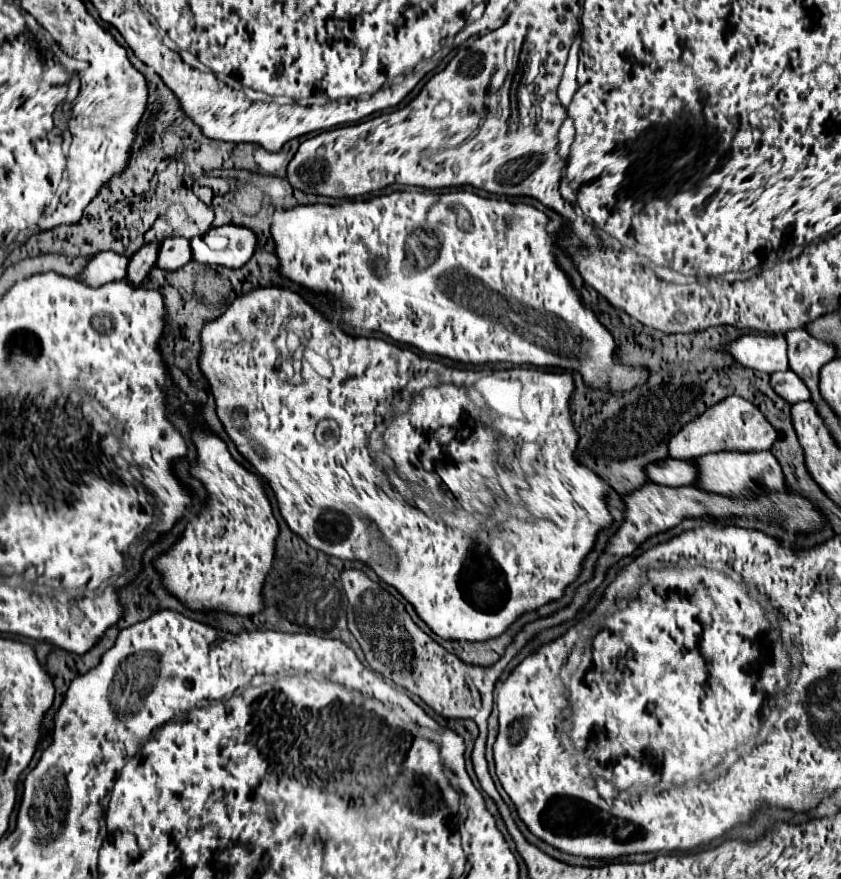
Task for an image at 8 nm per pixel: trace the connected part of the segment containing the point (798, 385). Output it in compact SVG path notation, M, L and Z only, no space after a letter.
M794 371L772 373L772 375L770 375L770 381L772 381L774 391L778 391L778 395L782 395L782 399L786 399L786 401L792 403L792 405L810 399L808 387L804 385L804 381L802 381Z

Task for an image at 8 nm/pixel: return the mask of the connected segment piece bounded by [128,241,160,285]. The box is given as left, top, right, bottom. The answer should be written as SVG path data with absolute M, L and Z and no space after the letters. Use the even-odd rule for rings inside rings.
M156 241L154 243L146 243L130 259L128 277L138 277L138 285L144 281L144 277L148 275L148 271L154 267L154 263L158 259L158 249L160 249L160 243L156 243Z

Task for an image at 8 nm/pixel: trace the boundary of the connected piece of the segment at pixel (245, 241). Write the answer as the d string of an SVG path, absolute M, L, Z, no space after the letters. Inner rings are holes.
M222 225L212 227L202 237L194 237L190 243L194 261L240 269L254 255L258 237L248 227Z

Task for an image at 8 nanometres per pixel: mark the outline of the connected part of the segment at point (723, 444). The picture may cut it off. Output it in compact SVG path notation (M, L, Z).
M732 395L726 397L720 405L710 407L710 411L694 419L694 423L688 423L686 429L682 429L674 437L674 441L670 441L668 451L674 459L696 459L716 451L766 451L772 447L776 437L778 433L766 421L758 407L742 397Z

